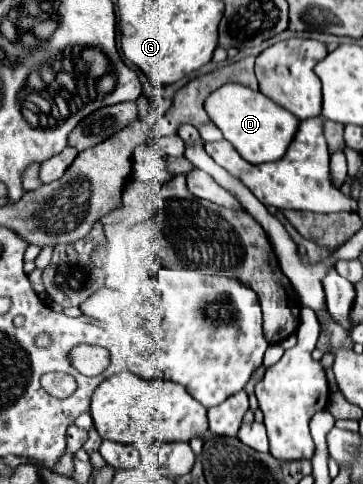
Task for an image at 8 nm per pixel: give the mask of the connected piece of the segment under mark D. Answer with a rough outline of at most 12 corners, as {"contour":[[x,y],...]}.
{"contour":[[227,83],[209,119],[245,161],[279,161],[299,119],[261,91]]}

